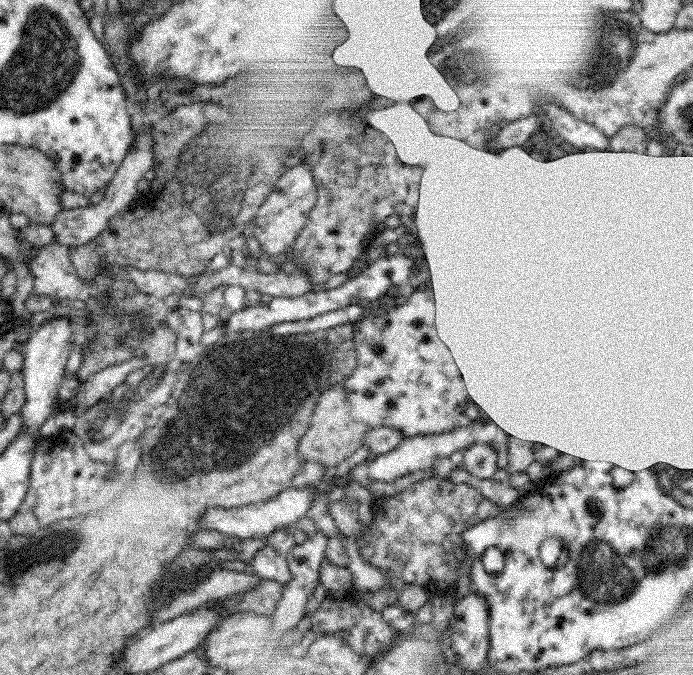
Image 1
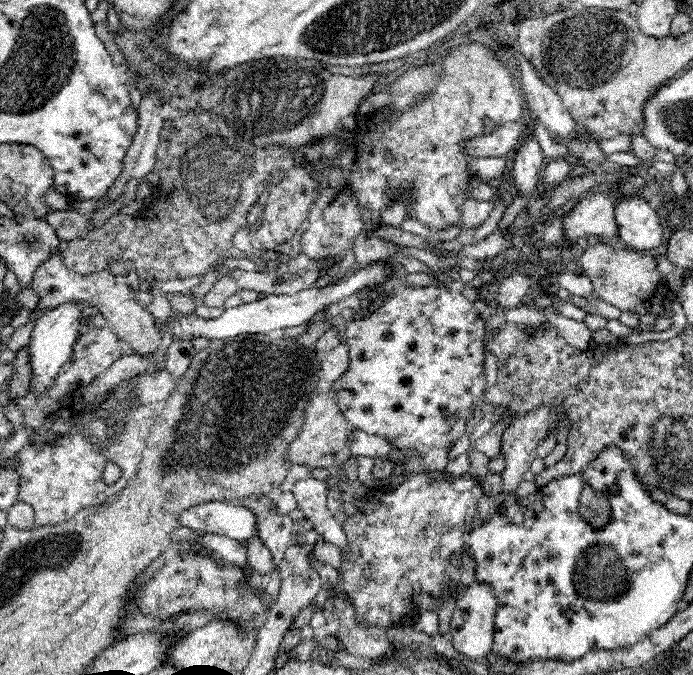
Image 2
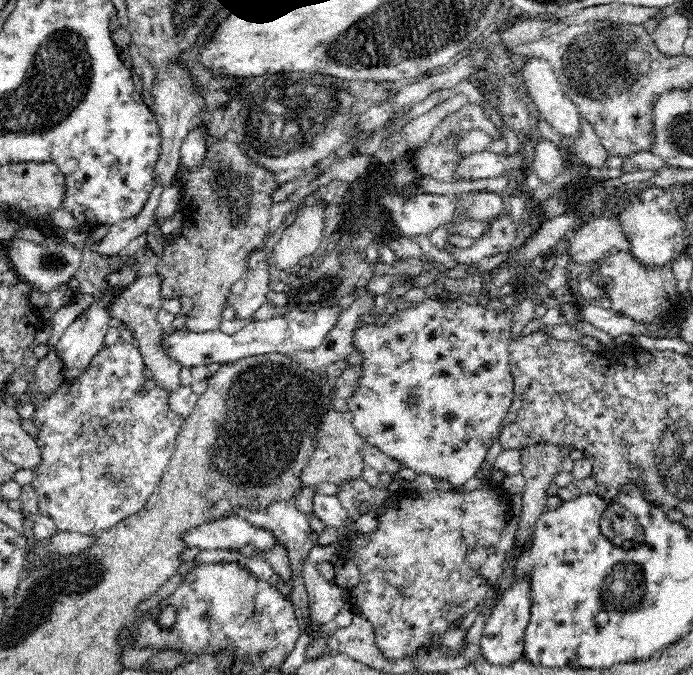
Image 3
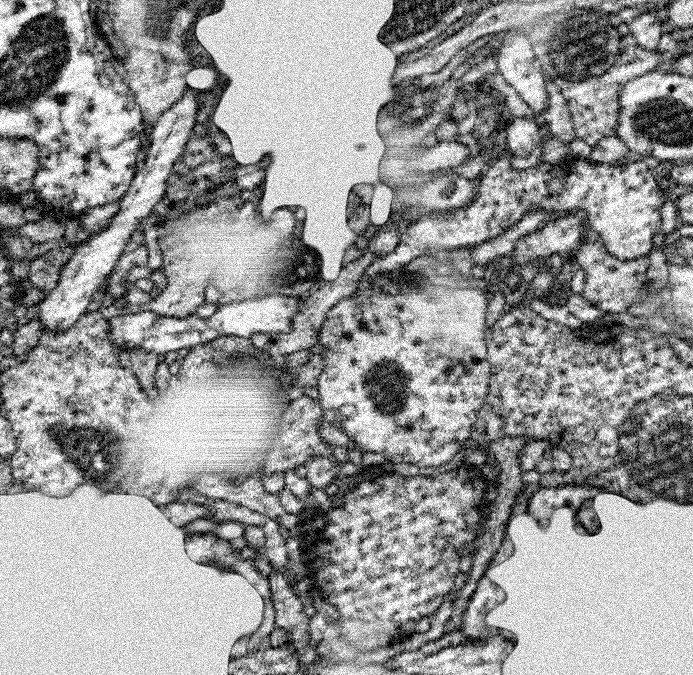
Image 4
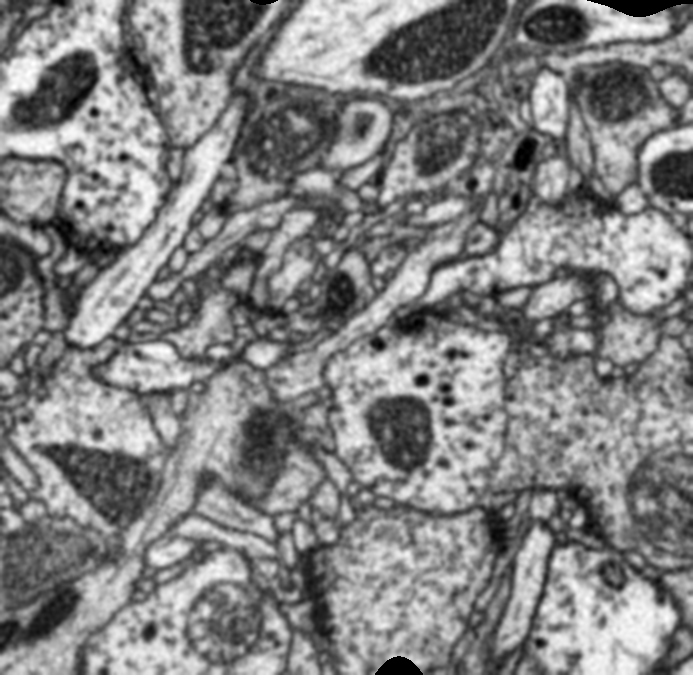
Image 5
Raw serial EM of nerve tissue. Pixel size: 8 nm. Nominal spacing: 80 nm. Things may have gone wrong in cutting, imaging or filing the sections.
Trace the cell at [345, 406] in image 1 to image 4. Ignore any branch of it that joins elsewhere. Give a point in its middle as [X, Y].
[299, 439]

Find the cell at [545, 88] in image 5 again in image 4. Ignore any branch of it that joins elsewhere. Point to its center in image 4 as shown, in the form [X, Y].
[517, 61]

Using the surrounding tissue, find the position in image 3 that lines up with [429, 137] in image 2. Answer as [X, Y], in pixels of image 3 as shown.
[450, 153]

